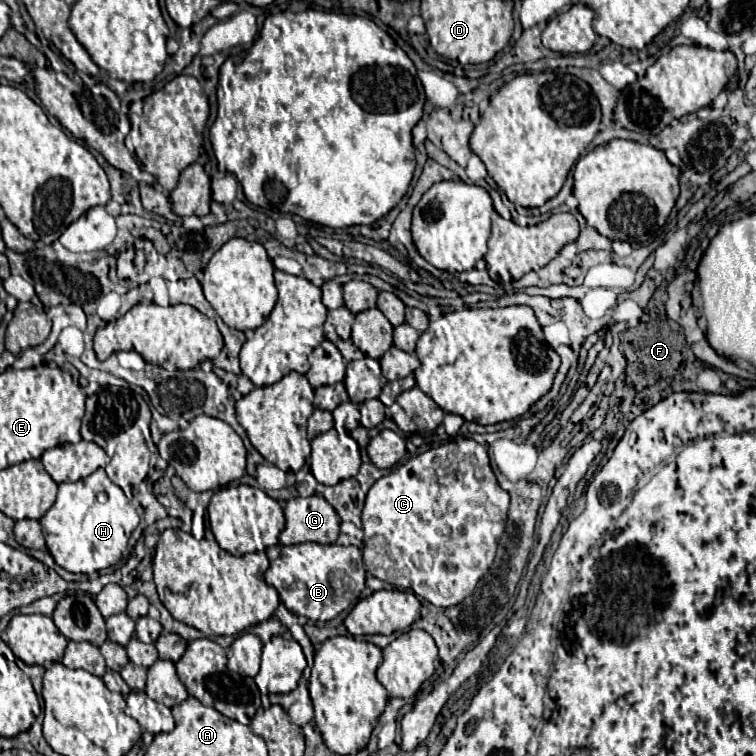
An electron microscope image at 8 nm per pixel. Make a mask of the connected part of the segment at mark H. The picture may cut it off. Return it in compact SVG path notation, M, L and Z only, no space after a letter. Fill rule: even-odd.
M98 468L84 480L60 484L54 506L40 518L52 558L58 566L74 574L92 574L116 564L138 522L140 516L136 508L126 498L122 488L106 476L104 468Z

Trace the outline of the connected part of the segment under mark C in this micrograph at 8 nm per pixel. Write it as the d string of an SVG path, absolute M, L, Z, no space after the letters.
M456 438L444 446L432 448L410 458L390 474L382 476L368 490L362 510L364 530L364 566L366 572L398 586L412 590L438 608L452 608L468 598L480 578L488 572L496 558L498 538L502 538L510 510L510 494L500 488L490 466L488 446L474 438Z

